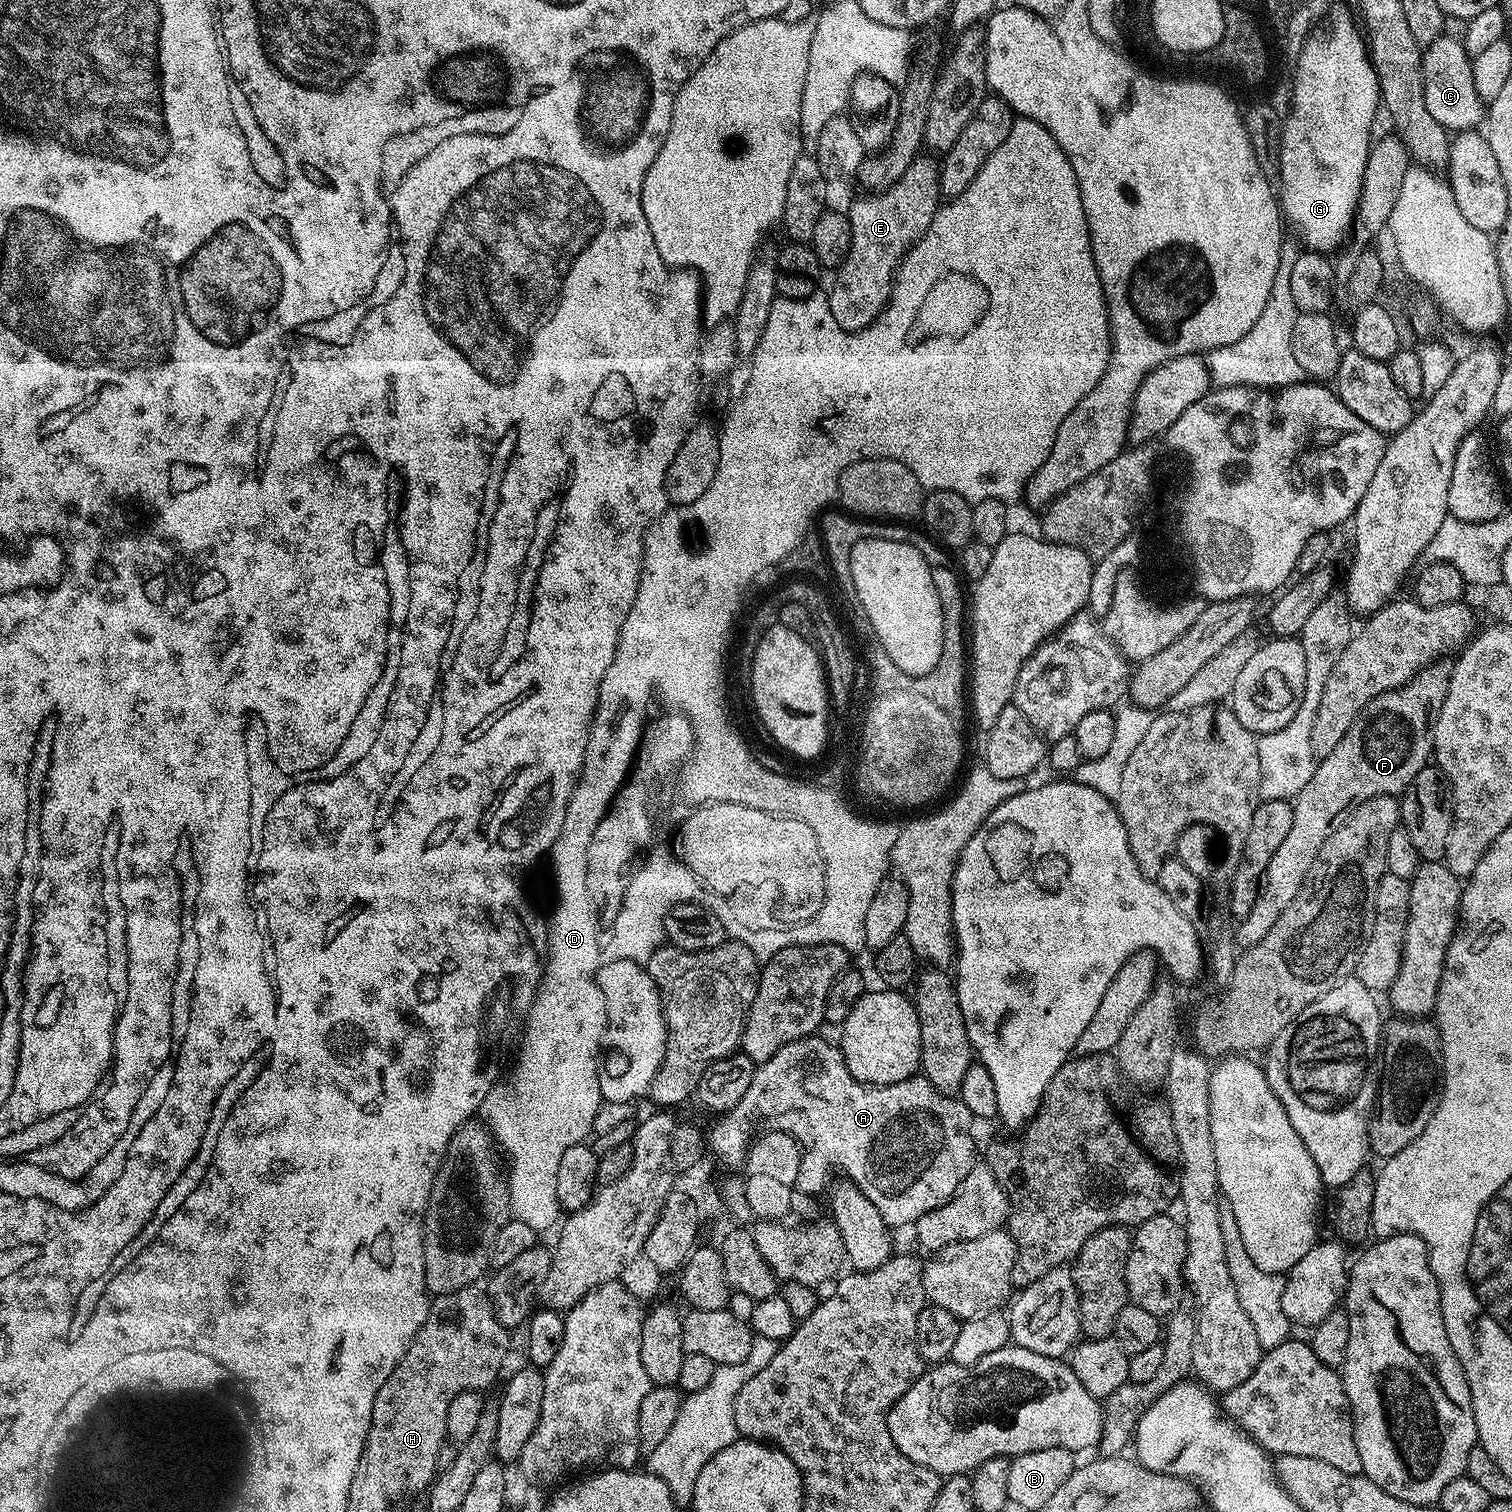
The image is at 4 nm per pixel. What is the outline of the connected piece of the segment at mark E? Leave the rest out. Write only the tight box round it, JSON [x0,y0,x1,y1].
[826,155,941,332]

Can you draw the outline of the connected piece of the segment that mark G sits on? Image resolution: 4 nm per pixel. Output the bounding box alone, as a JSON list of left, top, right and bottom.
[1278,12,1382,254]

